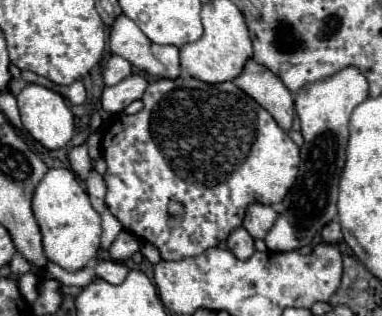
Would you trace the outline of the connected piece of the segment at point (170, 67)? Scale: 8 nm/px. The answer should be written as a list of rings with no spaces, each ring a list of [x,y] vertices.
[[[120,16],[110,28],[110,48],[146,76],[176,80],[180,76],[180,50],[152,44],[128,16]]]

